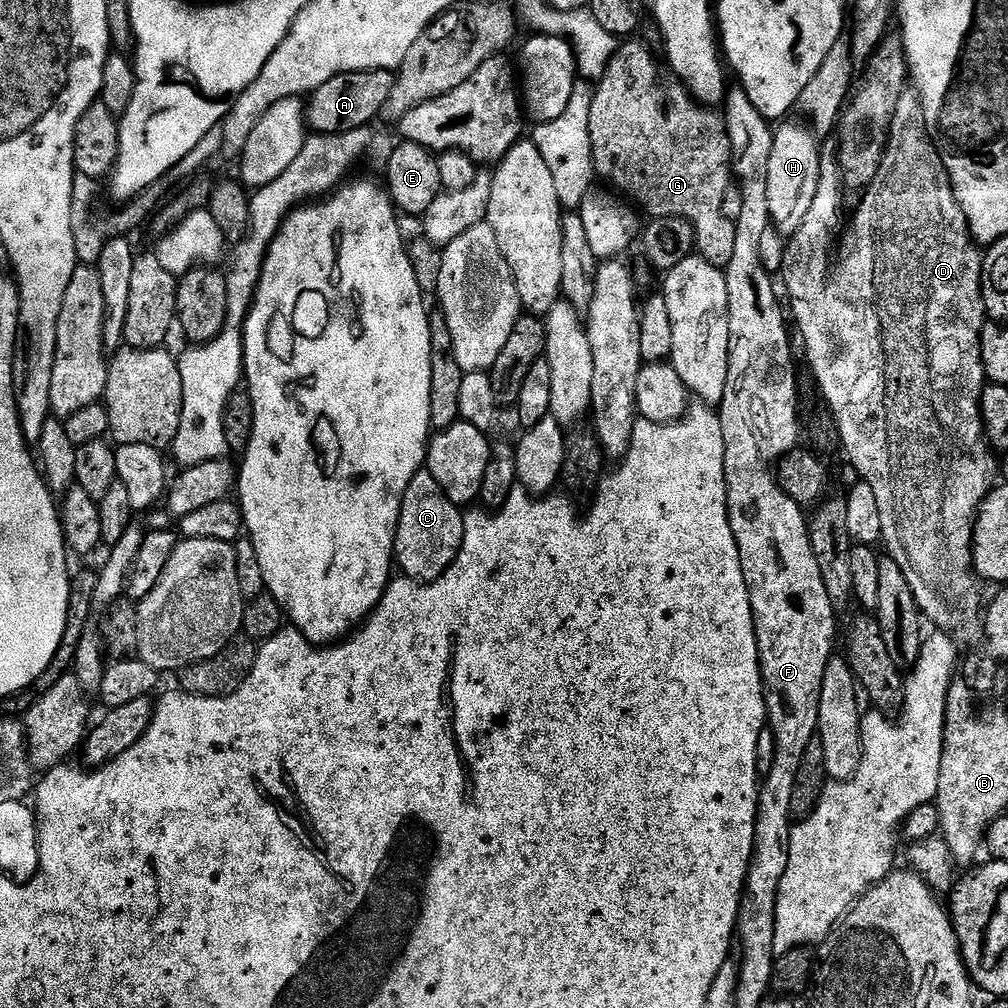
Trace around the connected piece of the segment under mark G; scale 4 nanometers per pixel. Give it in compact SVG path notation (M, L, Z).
M624 42L617 47L614 58L606 66L604 73L600 75L599 81L592 93L592 105L590 106L590 146L592 147L592 166L595 175L599 179L601 176L602 179L609 180L613 184L611 187L617 193L627 197L633 205L639 206L641 209L644 207L649 212L647 214L649 217L659 218L661 216L669 216L670 218L682 218L686 222L690 222L690 226L696 235L696 252L698 255L702 259L708 260L710 266L727 269L730 258L734 255L734 250L730 245L734 242L736 222L726 218L726 214L722 214L722 202L726 198L726 190L734 180L732 175L732 151L730 150L730 140L724 129L723 115L719 111L693 100L679 83L671 82L672 84L667 84L660 77L660 68L656 65L656 60L652 57L652 52L646 45L628 43L632 42Z

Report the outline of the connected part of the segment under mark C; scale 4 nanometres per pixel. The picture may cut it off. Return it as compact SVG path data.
M421 470L410 478L406 494L402 498L400 517L396 527L396 546L394 560L409 580L431 582L437 580L454 562L460 553L464 537L465 513L446 498L442 486L434 482L434 476Z

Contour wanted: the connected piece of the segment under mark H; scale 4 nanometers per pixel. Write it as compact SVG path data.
M784 122L775 129L770 150L770 166L766 174L766 198L770 202L771 227L781 236L791 238L806 220L806 213L818 194L818 178L822 152L816 149L816 140L808 128Z

